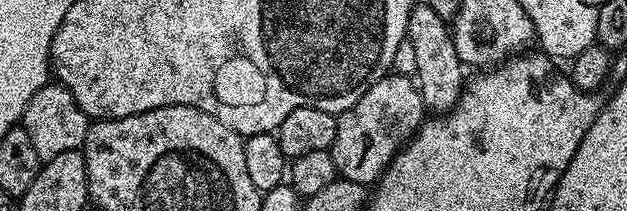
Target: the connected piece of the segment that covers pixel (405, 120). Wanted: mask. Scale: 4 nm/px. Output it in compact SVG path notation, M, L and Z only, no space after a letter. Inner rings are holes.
M387 75L375 81L355 105L337 114L336 139L329 150L339 178L373 186L392 163L398 150L412 140L427 113L426 106L422 104L422 93L409 76Z

